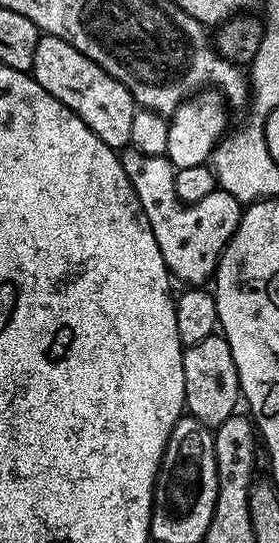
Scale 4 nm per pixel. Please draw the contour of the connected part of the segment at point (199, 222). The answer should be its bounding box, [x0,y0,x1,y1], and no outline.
[121,149,243,285]

